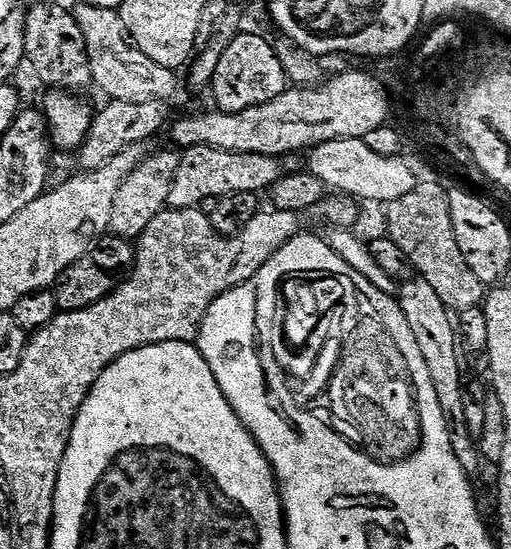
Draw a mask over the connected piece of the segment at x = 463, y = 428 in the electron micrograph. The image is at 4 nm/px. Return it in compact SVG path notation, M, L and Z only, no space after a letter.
M411 277L411 281L401 282L396 300L404 311L404 319L408 319L408 327L412 327L412 335L420 347L420 355L424 355L428 375L432 375L432 387L436 387L436 399L440 399L440 411L444 411L444 423L448 427L448 441L452 443L452 451L462 470L467 475L474 475L478 469L478 461L480 462L480 450L472 431L468 431L468 422L464 419L464 403L468 394L464 384L464 372L462 373L464 362L458 351L456 321L431 284L423 277Z

